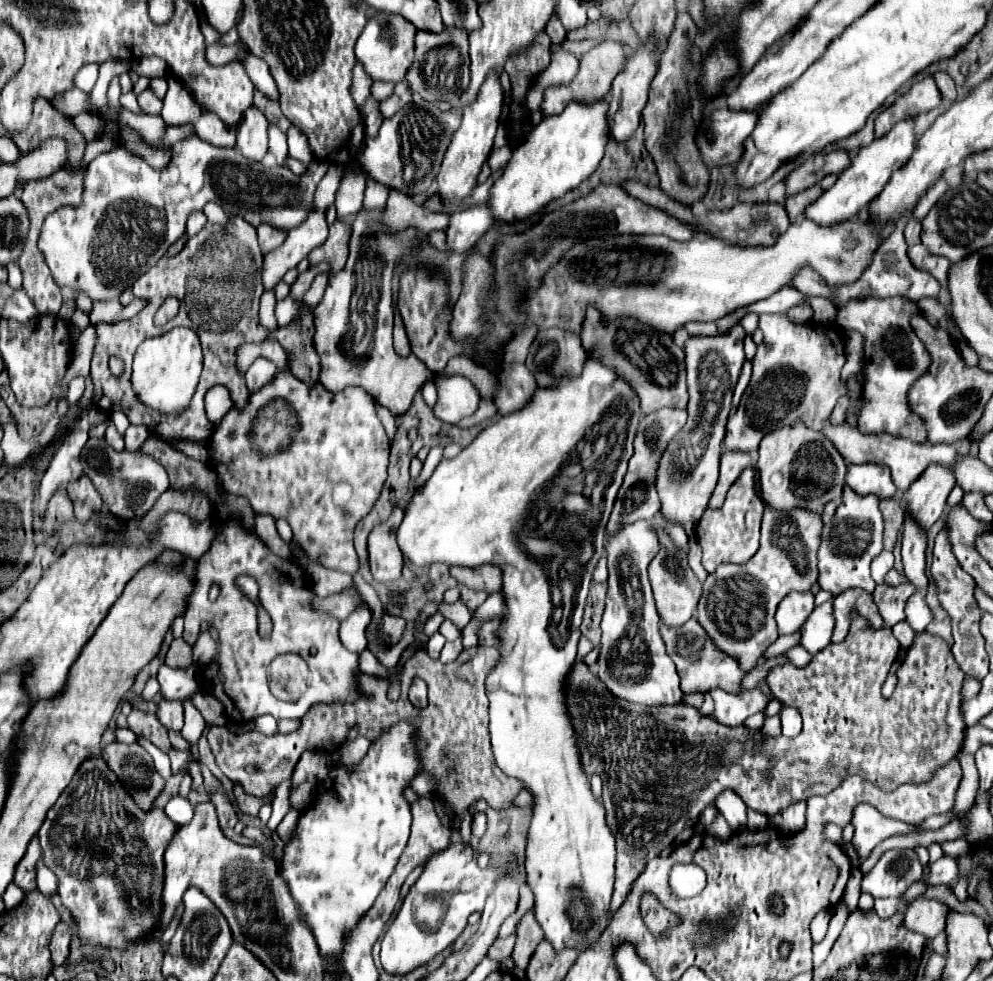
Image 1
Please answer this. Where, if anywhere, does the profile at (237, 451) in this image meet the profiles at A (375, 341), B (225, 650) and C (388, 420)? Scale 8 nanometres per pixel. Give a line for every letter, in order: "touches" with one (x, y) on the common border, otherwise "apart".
A: touches (348, 387)
B: touches (301, 566)
C: touches (382, 425)

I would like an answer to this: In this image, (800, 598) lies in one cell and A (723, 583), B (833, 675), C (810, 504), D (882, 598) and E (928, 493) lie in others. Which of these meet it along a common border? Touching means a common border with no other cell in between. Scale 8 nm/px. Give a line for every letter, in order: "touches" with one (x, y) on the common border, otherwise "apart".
A: touches (780, 603)
B: apart
C: apart
D: apart
E: apart

